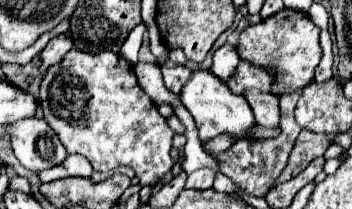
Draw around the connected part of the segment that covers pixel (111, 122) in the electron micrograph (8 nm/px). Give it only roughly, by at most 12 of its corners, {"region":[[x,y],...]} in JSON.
{"region":[[70,49],[40,107],[94,171],[156,185],[174,131],[112,51]]}

